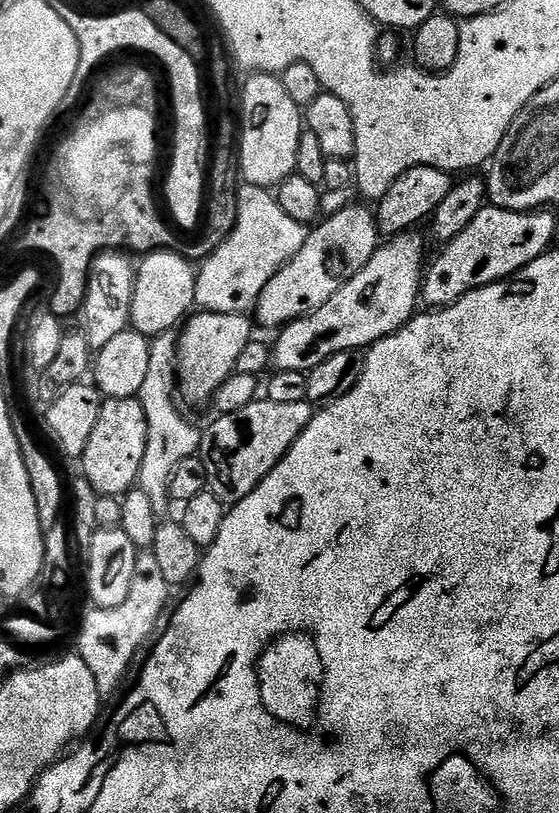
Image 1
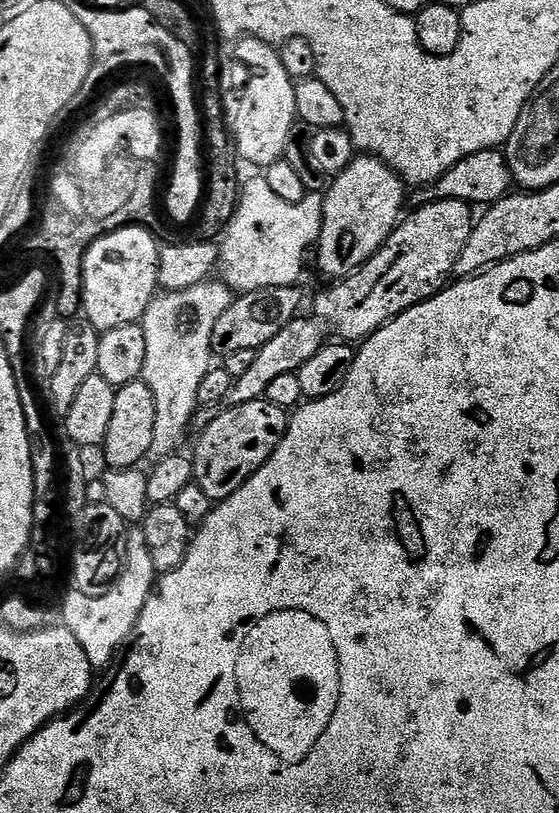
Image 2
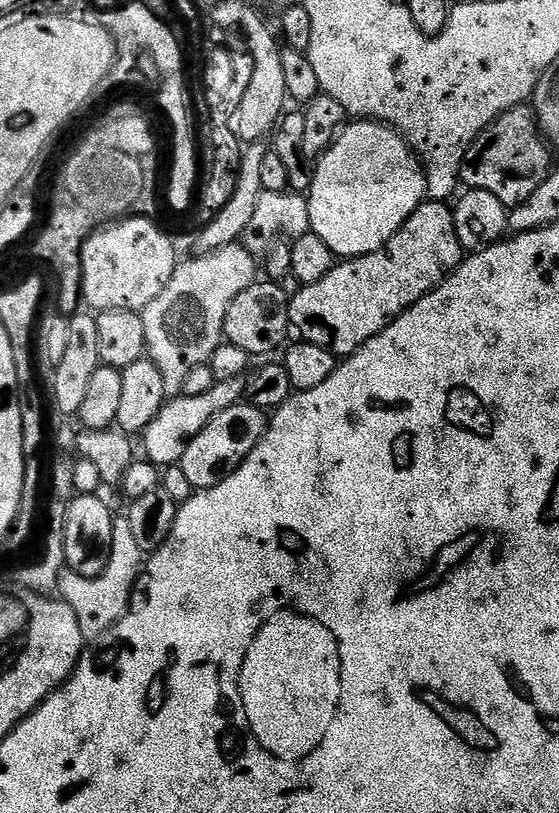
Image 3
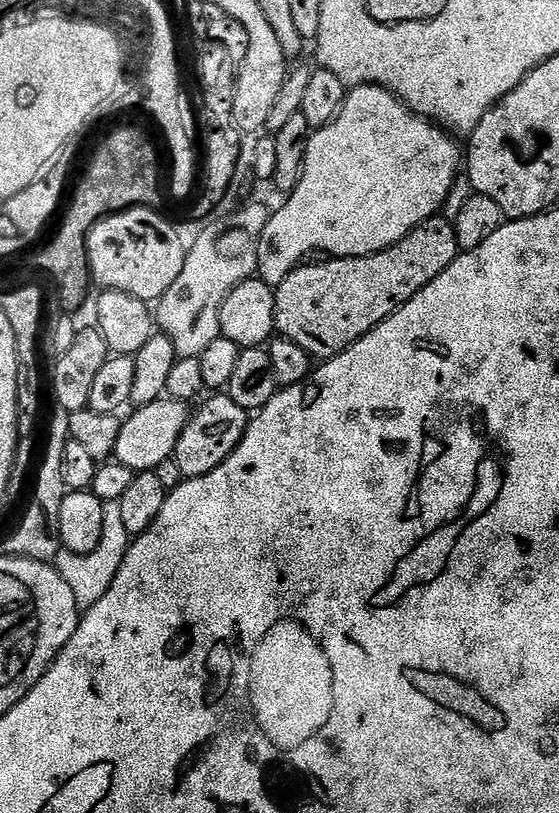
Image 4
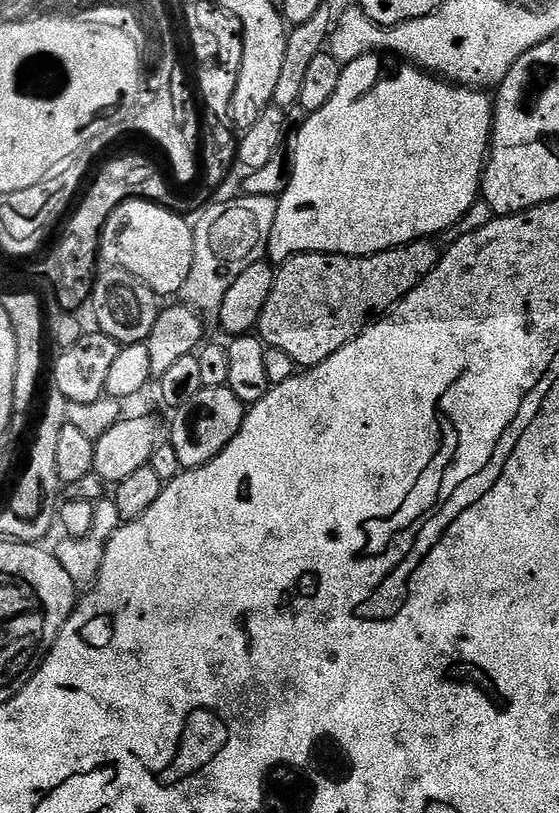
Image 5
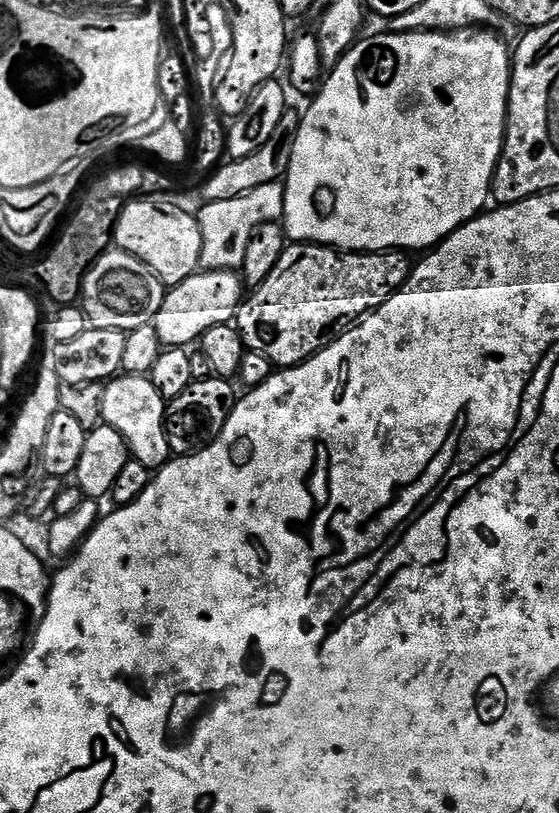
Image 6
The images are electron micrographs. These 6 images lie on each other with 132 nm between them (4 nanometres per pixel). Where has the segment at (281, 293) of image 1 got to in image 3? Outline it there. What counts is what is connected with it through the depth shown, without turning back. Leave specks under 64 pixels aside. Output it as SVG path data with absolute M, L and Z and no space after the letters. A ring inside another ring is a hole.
M357 119L345 127L344 131L336 137L336 141L330 146L330 150L326 150L315 165L312 174L312 189L306 193L309 206L309 222L311 224L310 232L317 235L318 238L322 238L322 241L326 242L326 246L337 257L351 258L354 256L365 256L374 250L378 250L386 242L390 242L390 238L394 238L394 234L404 225L406 218L410 218L410 214L414 214L414 210L418 210L418 206L425 203L427 194L428 183L424 177L424 166L421 164L419 156L408 145L408 141L396 129L388 127L387 124L381 124L374 120Z

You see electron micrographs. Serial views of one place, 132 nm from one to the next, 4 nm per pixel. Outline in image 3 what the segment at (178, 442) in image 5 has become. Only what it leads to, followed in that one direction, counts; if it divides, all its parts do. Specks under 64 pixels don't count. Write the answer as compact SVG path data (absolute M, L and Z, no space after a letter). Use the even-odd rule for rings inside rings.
M247 402L230 406L230 410L222 410L218 418L210 418L210 426L196 435L186 446L186 454L182 454L179 466L186 473L186 478L193 489L203 490L218 486L242 463L260 444L264 431L268 429L269 417L261 409Z

